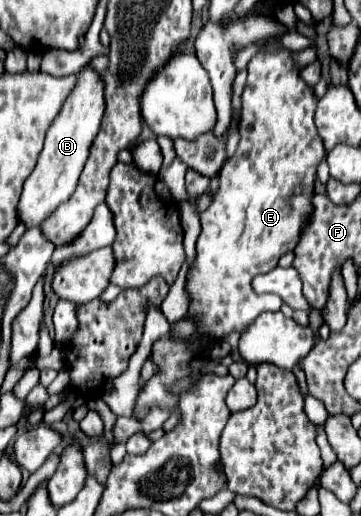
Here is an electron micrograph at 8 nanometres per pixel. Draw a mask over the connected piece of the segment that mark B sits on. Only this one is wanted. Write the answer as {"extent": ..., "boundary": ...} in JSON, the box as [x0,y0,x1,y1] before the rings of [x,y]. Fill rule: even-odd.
{"extent":[19,63,105,227],"boundary":[[[89,63],[77,73],[77,83],[61,107],[59,115],[51,123],[45,139],[45,147],[39,155],[35,171],[29,175],[23,187],[23,195],[19,201],[19,217],[27,223],[27,227],[37,227],[47,215],[51,215],[63,201],[71,197],[75,191],[77,179],[89,157],[89,147],[99,131],[101,115],[105,111],[105,83],[101,83],[101,73],[95,71]]]}

